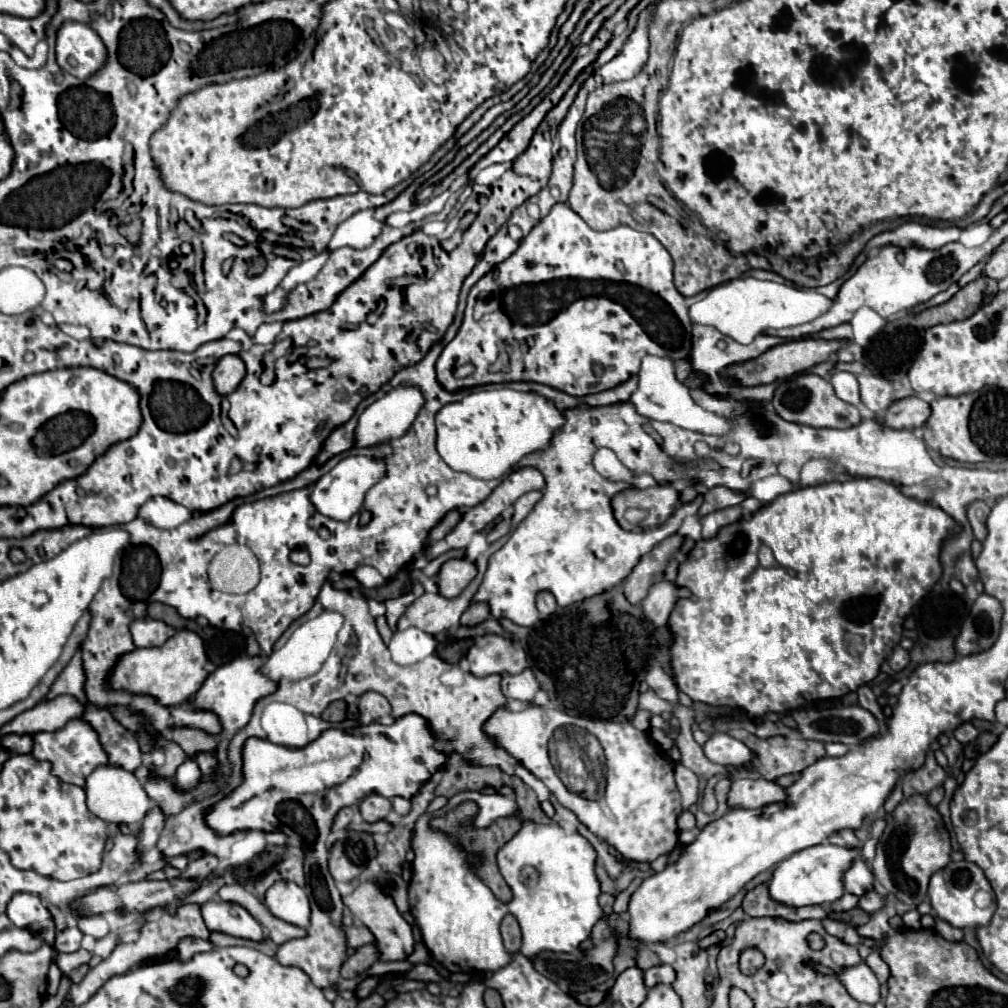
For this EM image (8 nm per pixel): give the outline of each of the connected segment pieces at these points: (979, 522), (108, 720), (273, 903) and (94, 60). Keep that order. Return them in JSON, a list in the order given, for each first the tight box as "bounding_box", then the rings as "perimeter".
[{"bounding_box":[968,501,990,541],"perimeter":[[[974,501],[968,505],[968,521],[972,527],[972,533],[978,541],[986,537],[986,515],[990,513],[990,507],[984,501]]]},{"bounding_box":[82,707,142,773],"perimeter":[[[88,707],[88,711],[82,715],[94,729],[100,731],[102,745],[106,753],[110,755],[110,765],[122,767],[130,773],[134,773],[142,765],[142,749],[138,745],[138,739],[124,729],[108,709]]]},{"bounding_box":[264,881,310,929],"perimeter":[[[276,881],[266,891],[264,905],[268,907],[268,911],[274,917],[278,917],[286,923],[294,923],[304,929],[308,929],[308,925],[310,925],[310,901],[308,901],[308,895],[304,893],[304,889],[298,887],[296,883]]]},{"bounding_box":[56,21,106,79],"perimeter":[[[66,21],[56,35],[56,63],[78,79],[90,77],[106,61],[106,47],[90,25]]]}]

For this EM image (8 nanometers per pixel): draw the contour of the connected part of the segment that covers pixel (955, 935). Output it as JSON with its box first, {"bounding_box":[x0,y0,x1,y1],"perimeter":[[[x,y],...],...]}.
{"bounding_box":[934,917,964,943],"perimeter":[[[936,917],[936,925],[934,925],[934,929],[936,929],[946,941],[952,941],[952,943],[962,941],[962,937],[964,937],[964,933],[962,933],[958,927],[952,927],[950,923],[942,921],[940,917]]]}

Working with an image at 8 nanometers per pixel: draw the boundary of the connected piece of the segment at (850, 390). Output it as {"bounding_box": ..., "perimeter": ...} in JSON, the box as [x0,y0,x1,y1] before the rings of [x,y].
{"bounding_box":[830,371,860,405],"perimeter":[[[834,371],[832,377],[830,377],[830,383],[834,385],[834,391],[836,395],[850,403],[850,405],[860,405],[860,387],[858,387],[858,381],[856,381],[856,375],[852,373],[846,373],[846,371]]]}

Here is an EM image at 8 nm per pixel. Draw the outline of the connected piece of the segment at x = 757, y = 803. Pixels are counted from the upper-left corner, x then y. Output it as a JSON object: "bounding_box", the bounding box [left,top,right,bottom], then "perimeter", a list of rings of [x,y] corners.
{"bounding_box":[726,779,782,809],"perimeter":[[[736,779],[730,785],[726,803],[732,809],[758,809],[782,799],[782,787],[766,779]]]}

